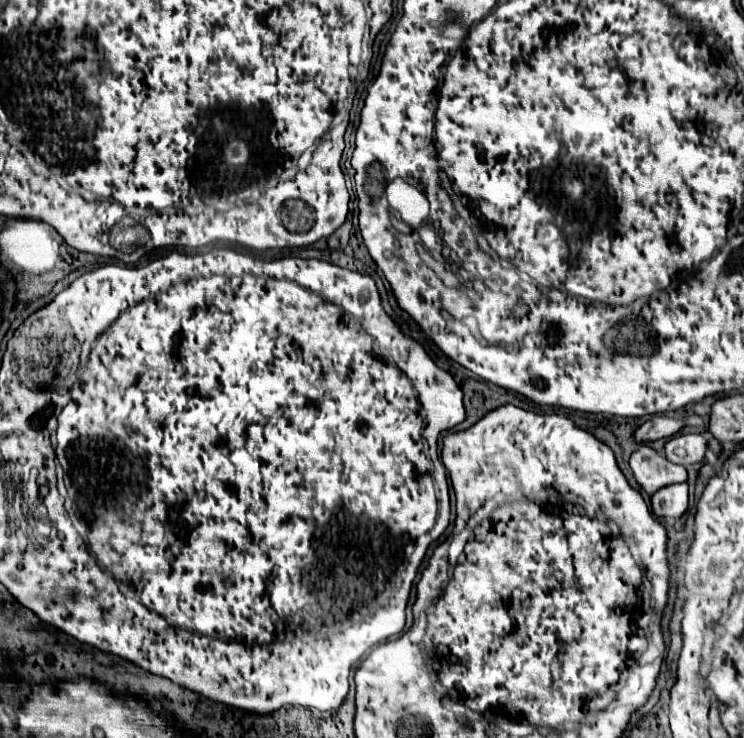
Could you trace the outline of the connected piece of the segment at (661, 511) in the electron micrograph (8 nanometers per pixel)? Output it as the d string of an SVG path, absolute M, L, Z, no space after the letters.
M676 483L662 487L650 497L650 507L656 517L680 517L688 509L688 485Z

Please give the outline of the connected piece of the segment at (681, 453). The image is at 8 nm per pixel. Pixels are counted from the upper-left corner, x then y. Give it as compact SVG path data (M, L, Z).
M676 435L670 441L666 441L662 453L668 461L686 467L704 459L706 443L708 441L702 435Z

